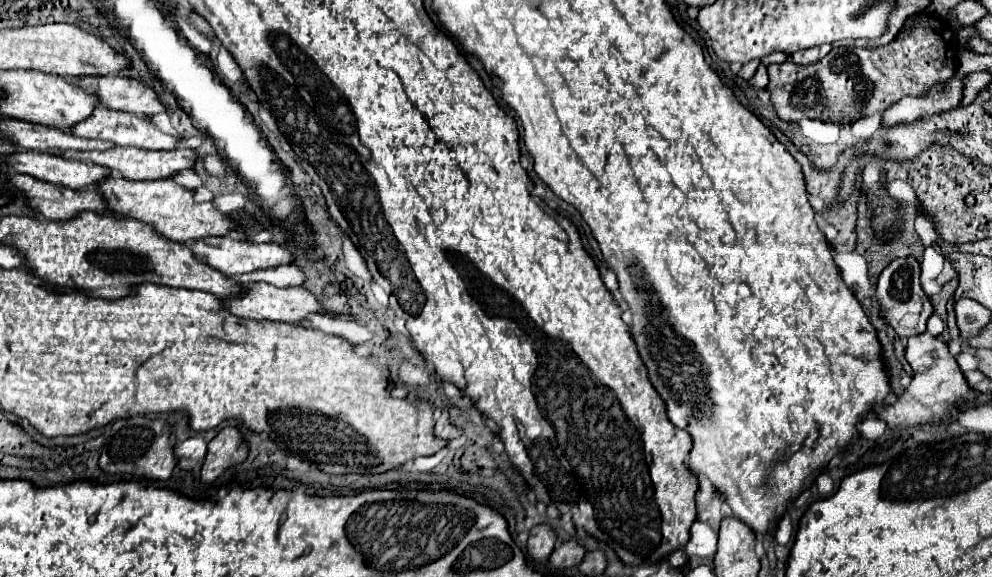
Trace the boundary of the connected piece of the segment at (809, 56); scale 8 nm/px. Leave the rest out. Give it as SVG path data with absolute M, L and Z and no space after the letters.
M820 45L820 47L812 47L812 49L808 49L808 51L796 51L796 53L788 55L788 61L790 61L790 63L796 63L796 65L814 65L814 63L818 63L830 49L832 49L832 45Z

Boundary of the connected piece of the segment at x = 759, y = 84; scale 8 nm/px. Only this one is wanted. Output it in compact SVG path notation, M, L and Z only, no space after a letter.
M760 65L760 67L758 67L758 71L756 71L756 75L754 75L748 83L750 83L750 87L754 87L754 89L766 89L766 85L768 85L766 67L764 67L764 65Z

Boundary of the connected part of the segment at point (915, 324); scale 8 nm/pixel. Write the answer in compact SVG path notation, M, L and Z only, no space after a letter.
M896 257L878 277L878 299L882 309L888 309L888 313L884 315L888 319L888 323L894 327L894 331L906 339L910 335L918 335L926 331L926 321L930 319L930 315L934 313L932 301L926 295L926 291L922 289L920 283L920 263L916 257Z

